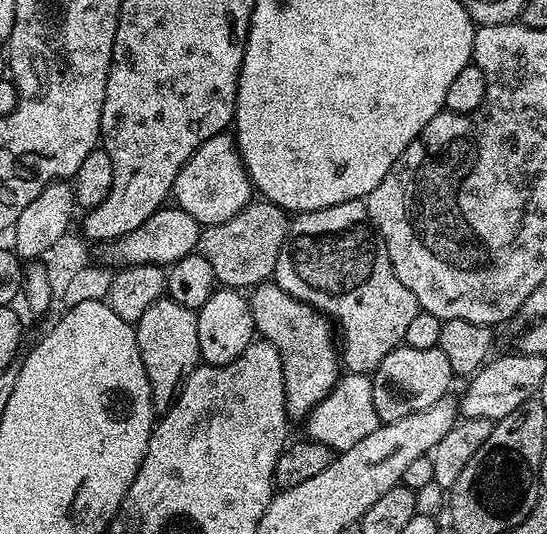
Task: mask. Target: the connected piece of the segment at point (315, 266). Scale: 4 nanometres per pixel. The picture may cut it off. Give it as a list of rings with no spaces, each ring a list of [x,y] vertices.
[[[350,200],[337,206],[325,206],[325,210],[298,213],[287,225],[287,237],[277,258],[273,283],[281,286],[285,294],[333,318],[341,333],[341,364],[347,372],[374,372],[377,366],[381,366],[385,354],[403,344],[405,329],[421,311],[417,298],[413,298],[412,292],[401,286],[397,274],[393,274],[385,242],[372,226],[363,200]]]

